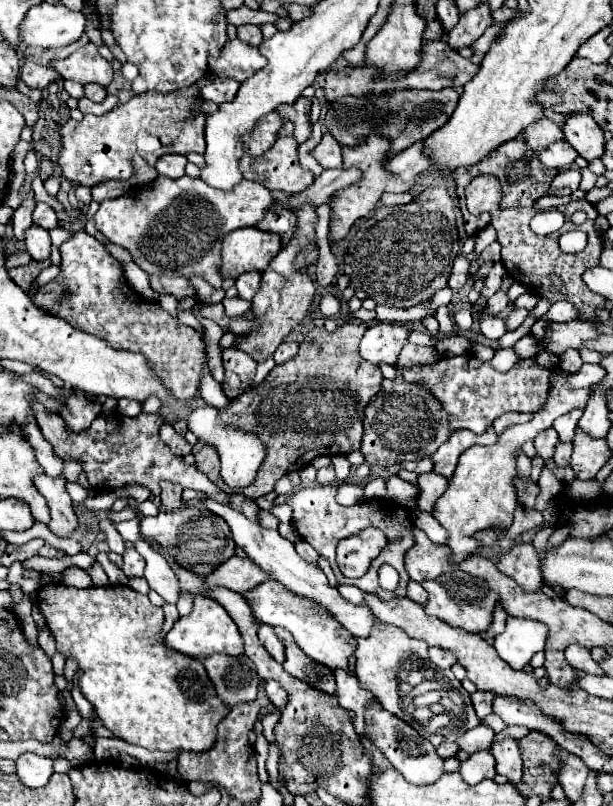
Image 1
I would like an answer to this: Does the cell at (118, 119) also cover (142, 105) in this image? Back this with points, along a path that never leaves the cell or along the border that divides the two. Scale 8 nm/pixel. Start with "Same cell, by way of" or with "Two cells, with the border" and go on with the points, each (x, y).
Same cell, by way of (140, 112)

